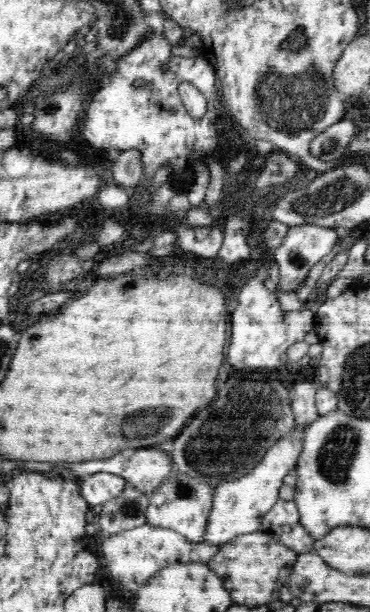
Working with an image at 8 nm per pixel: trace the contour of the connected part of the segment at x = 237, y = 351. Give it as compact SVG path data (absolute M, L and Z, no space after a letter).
M249 278L249 282L245 286L241 286L239 296L237 296L239 306L235 308L235 312L231 312L231 342L227 348L227 358L235 368L267 368L275 372L279 368L283 368L287 362L287 348L295 342L311 339L314 328L314 312L309 310L285 312L281 311L278 298L275 298L269 283L264 283L259 278Z

